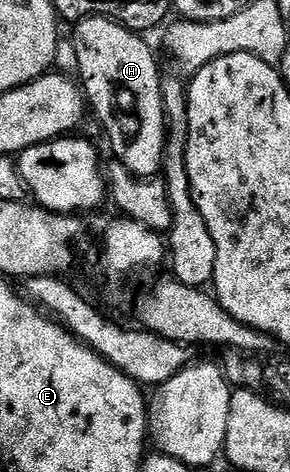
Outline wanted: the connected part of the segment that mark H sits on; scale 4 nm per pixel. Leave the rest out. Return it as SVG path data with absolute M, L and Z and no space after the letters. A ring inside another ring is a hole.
M87 16L76 21L74 28L77 29L71 33L71 39L75 54L79 54L79 70L76 75L92 115L93 112L97 115L97 120L109 139L109 148L113 151L112 159L127 166L127 170L135 176L156 177L161 171L167 129L161 93L163 69L157 65L157 56L145 41L148 39L144 35L127 30L121 24L116 24L108 16Z

